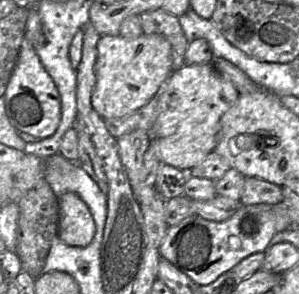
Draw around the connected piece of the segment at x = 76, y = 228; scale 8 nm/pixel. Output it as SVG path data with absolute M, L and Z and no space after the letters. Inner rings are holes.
M66 192L59 197L59 205L59 238L68 246L88 246L96 226L87 204L78 194Z

